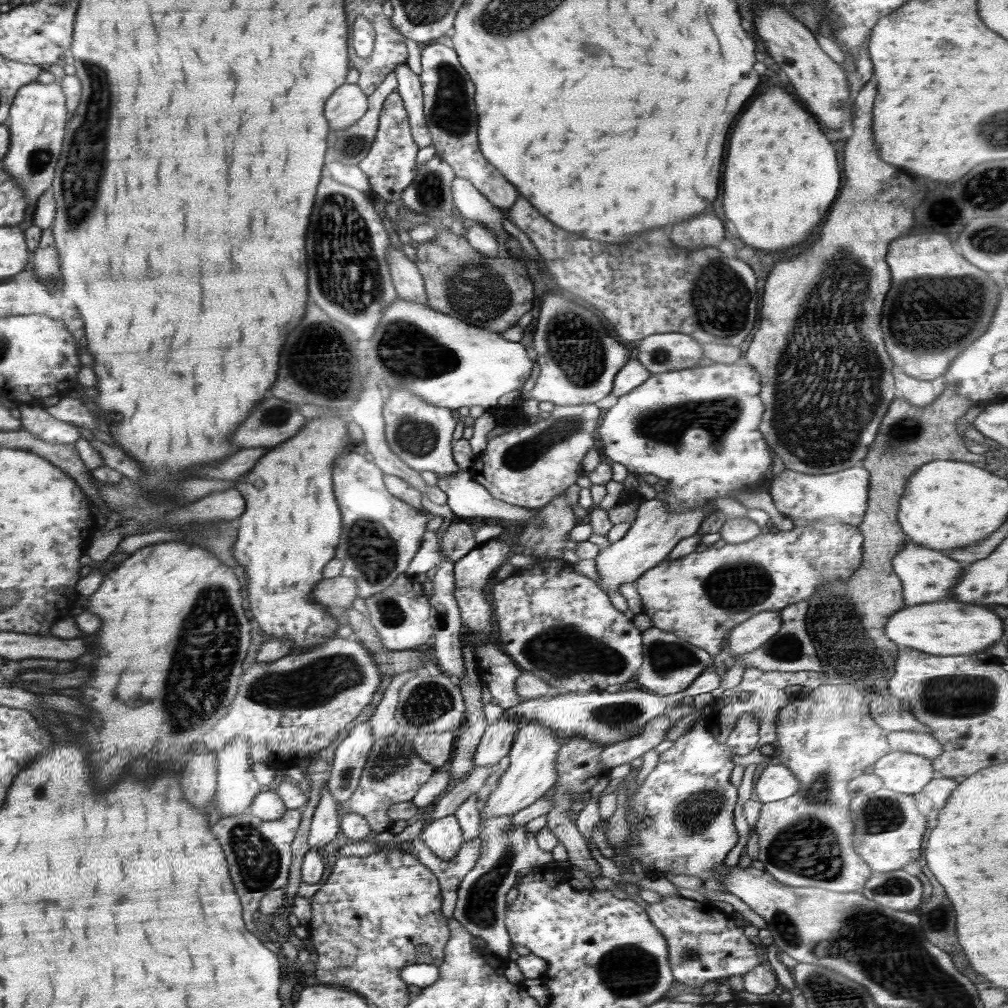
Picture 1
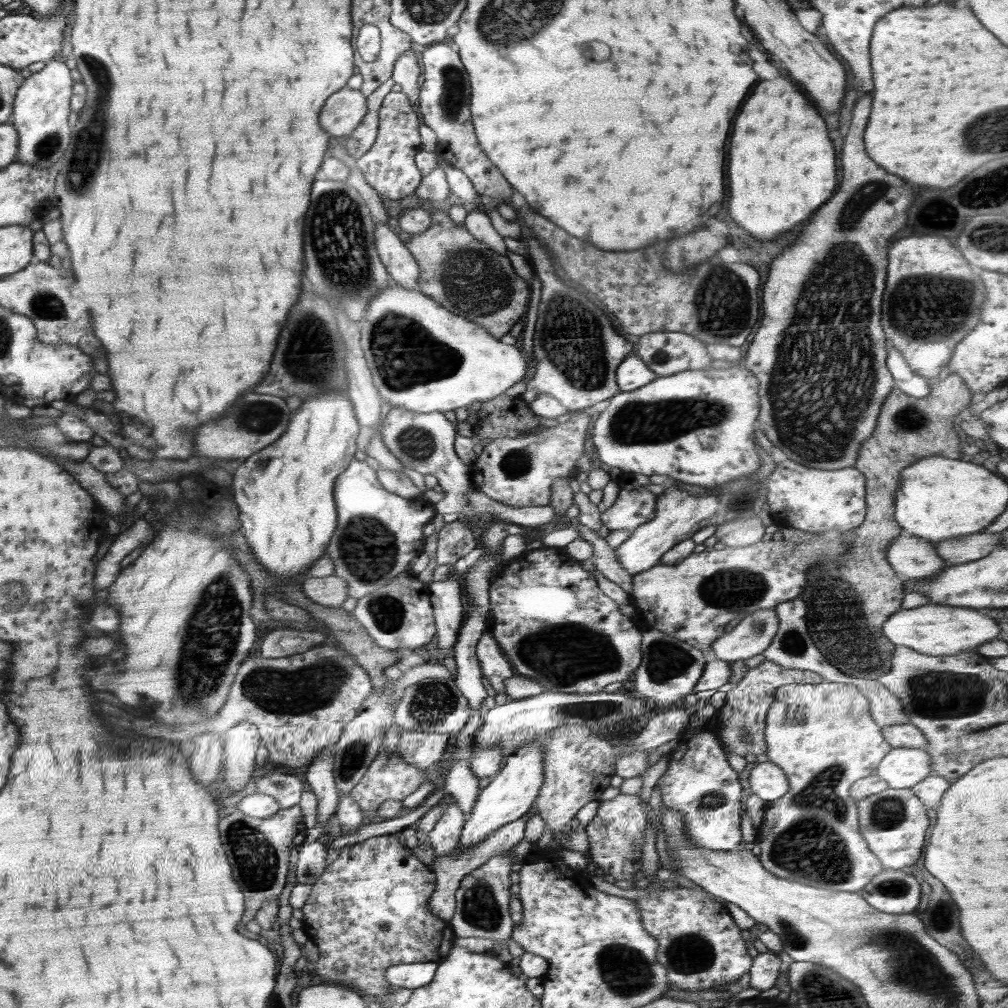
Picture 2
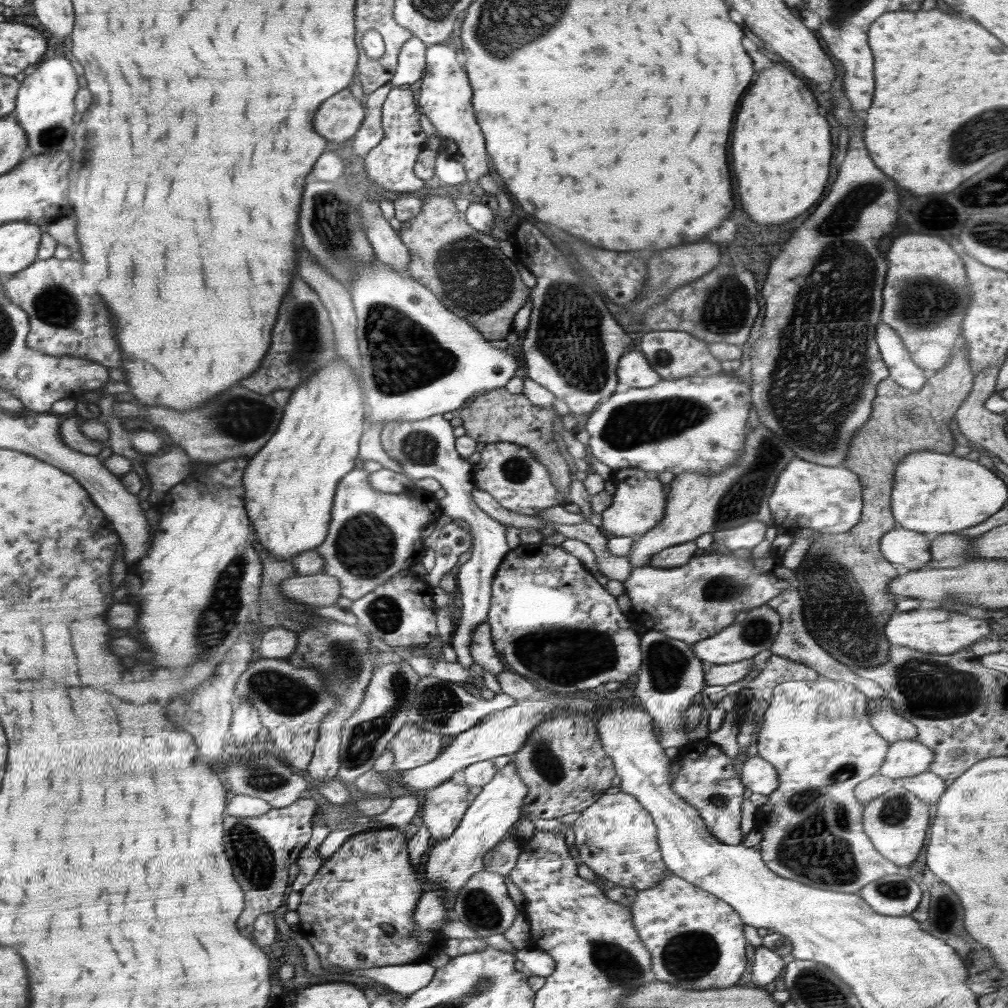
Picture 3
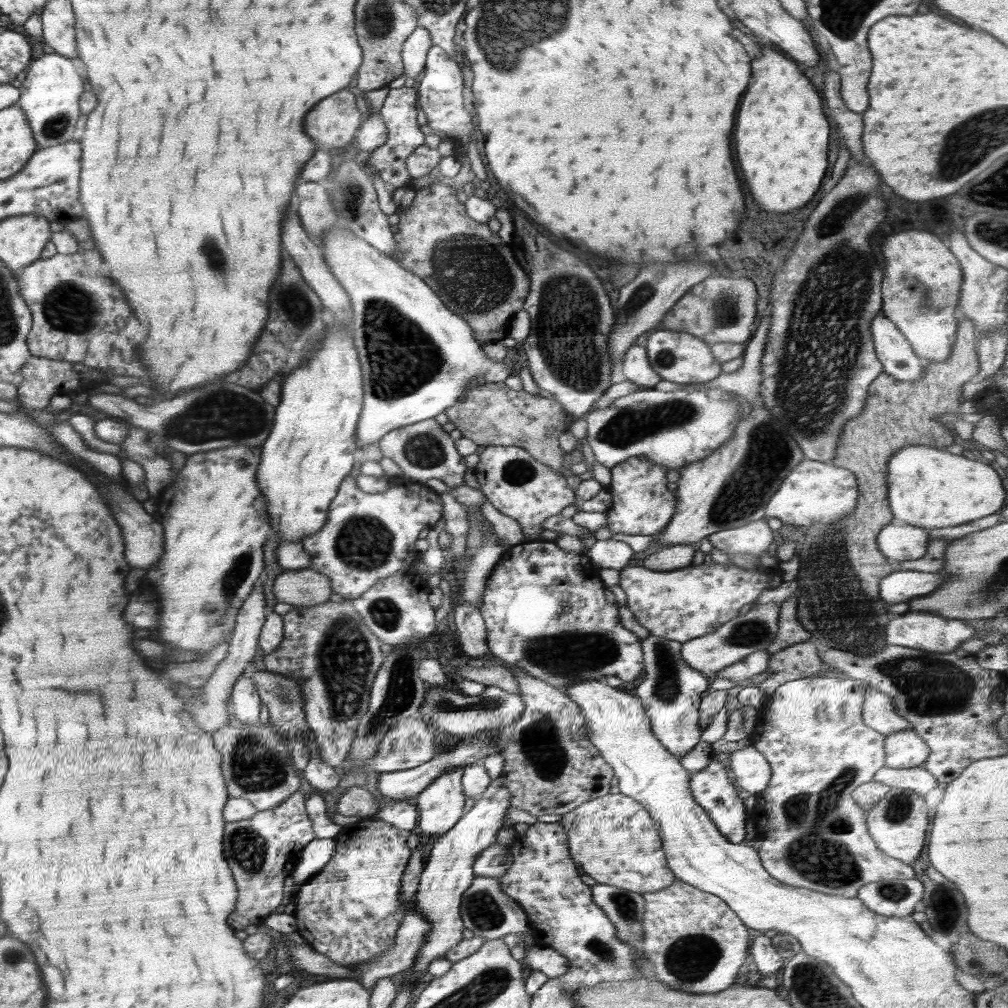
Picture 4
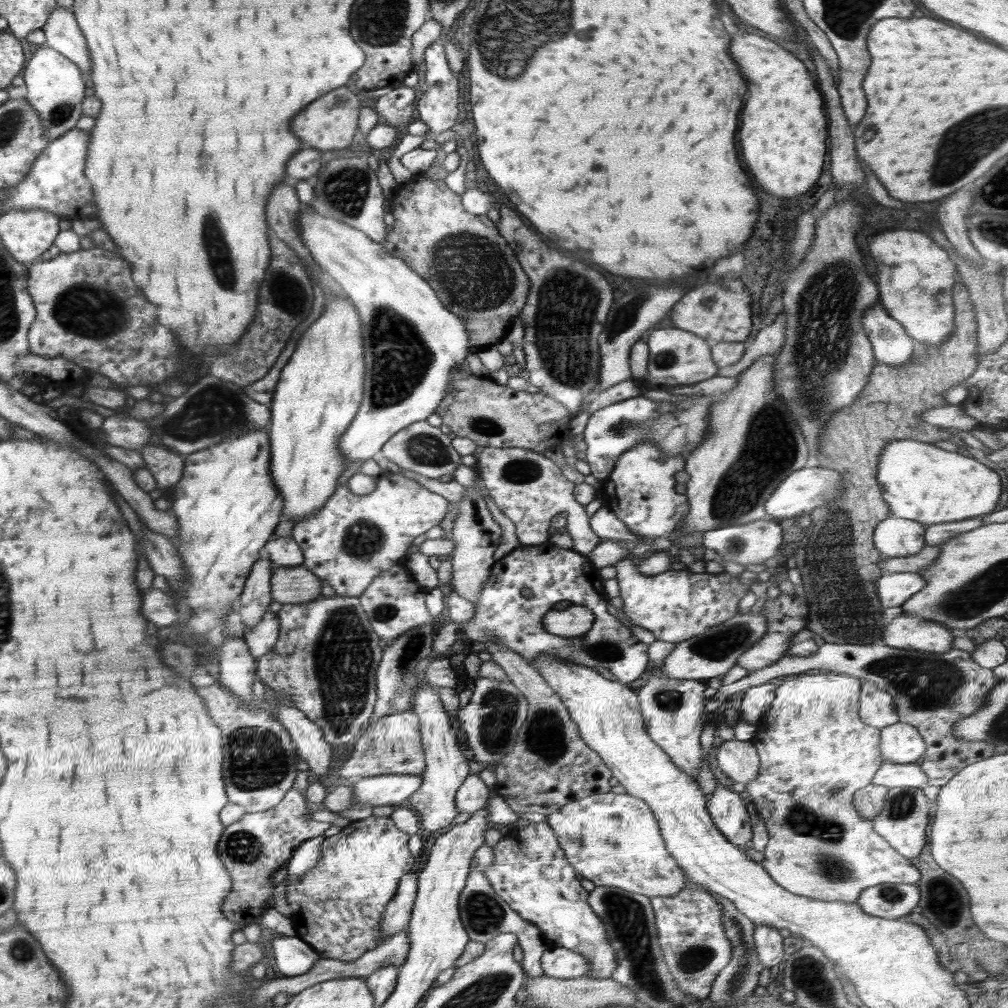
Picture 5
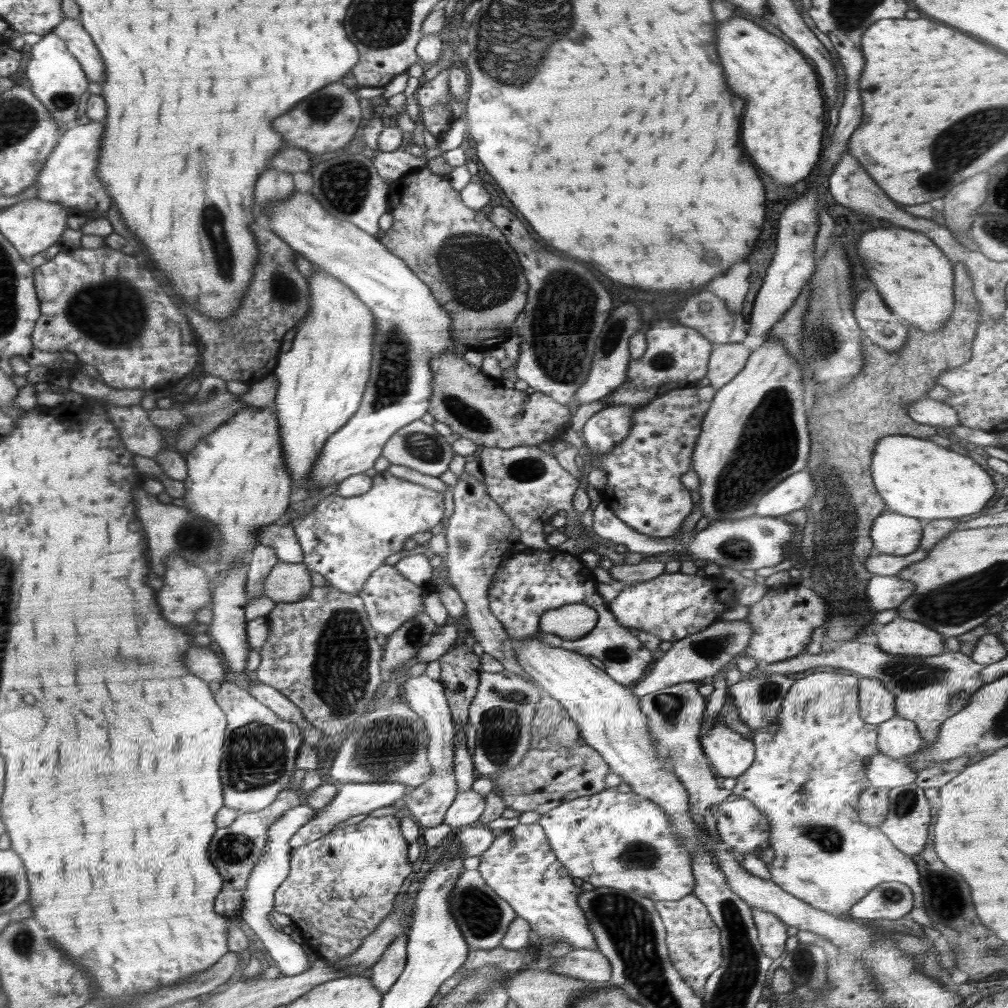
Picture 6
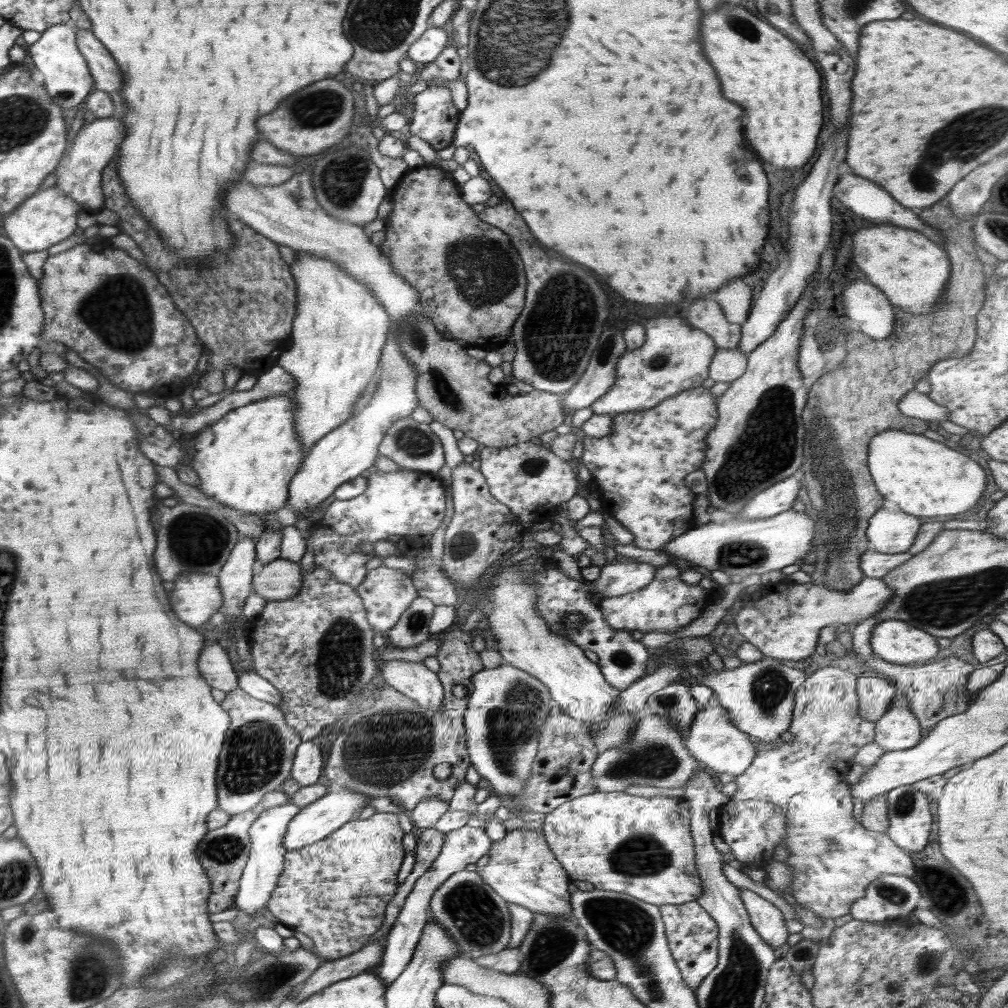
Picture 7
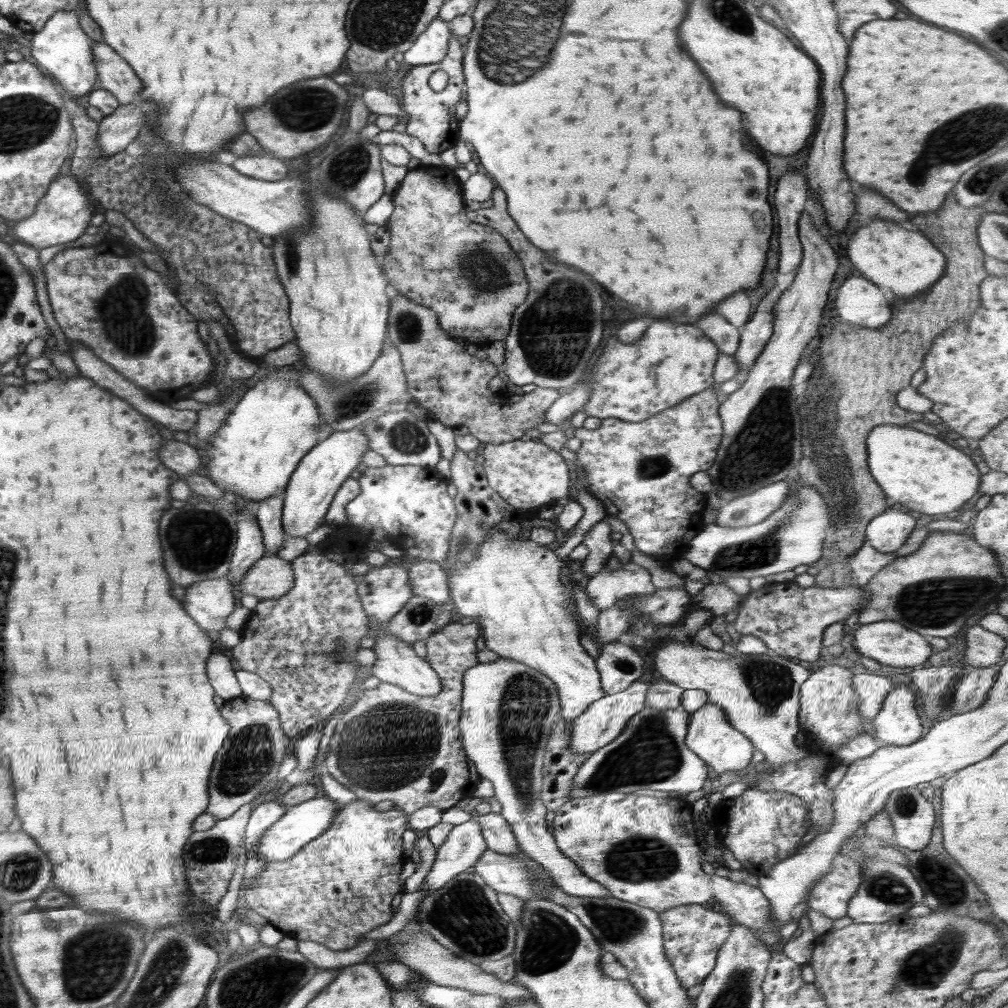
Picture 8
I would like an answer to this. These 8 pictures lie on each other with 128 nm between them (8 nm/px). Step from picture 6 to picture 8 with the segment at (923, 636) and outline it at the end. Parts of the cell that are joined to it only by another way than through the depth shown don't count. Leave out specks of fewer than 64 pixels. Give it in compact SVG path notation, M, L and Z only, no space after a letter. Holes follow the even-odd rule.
M882 620L860 625L856 631L849 634L846 644L860 655L873 658L882 665L895 667L922 665L932 656L929 639L912 629L904 627L902 624L898 624L894 620Z

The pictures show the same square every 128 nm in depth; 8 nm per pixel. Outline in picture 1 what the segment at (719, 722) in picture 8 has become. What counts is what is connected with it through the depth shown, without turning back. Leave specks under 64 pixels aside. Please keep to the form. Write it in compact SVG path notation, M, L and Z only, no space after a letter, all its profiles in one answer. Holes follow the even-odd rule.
M770 763L763 769L754 790L758 800L767 804L795 795L798 788L800 788L800 781L788 767L782 763Z

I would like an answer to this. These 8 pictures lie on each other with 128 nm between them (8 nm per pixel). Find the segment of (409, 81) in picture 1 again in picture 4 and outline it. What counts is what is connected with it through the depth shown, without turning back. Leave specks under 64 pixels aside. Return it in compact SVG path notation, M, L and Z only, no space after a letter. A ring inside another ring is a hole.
M416 27L402 45L404 73L389 85L390 89L402 88L408 78L416 79L419 76L424 69L427 52L432 45L430 32Z

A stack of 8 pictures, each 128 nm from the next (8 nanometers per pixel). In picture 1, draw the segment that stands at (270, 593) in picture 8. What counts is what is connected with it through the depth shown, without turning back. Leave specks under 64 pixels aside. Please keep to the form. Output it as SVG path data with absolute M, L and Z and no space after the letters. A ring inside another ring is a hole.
M338 576L334 579L322 580L314 586L312 596L317 604L336 610L350 609L358 598L358 585L349 577Z

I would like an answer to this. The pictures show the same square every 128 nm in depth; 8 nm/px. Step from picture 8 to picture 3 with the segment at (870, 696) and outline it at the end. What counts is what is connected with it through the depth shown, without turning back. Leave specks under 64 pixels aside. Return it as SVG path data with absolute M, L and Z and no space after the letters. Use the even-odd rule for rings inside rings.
M885 698L868 699L870 725L889 743L896 740L917 740L917 728L894 709L893 702Z

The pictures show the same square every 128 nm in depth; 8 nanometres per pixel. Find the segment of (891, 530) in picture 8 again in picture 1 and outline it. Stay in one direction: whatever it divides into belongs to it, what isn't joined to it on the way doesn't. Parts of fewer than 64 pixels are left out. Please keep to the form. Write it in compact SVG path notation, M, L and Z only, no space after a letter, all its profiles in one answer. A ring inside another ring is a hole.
M907 541L906 547L892 560L894 575L898 576L901 581L906 606L940 600L950 592L950 588L954 588L958 584L960 576L964 574L962 564L944 556L942 552L936 552L934 549L914 545Z

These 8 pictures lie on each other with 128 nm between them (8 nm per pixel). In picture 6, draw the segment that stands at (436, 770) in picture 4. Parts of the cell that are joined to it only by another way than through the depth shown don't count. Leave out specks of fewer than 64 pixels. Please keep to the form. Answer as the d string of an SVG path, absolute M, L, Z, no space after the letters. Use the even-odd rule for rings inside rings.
M392 781L377 783L343 783L340 785L334 798L332 798L332 802L326 804L324 808L316 810L317 816L313 820L310 820L310 823L304 824L302 828L296 831L296 834L290 838L289 845L293 849L306 846L306 844L310 844L312 841L322 838L322 836L336 828L338 823L350 817L357 816L357 814L369 814L372 810L376 810L376 808L401 803L401 798L407 791L408 788L406 788L406 784Z

